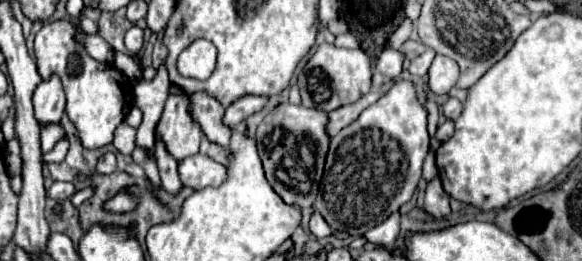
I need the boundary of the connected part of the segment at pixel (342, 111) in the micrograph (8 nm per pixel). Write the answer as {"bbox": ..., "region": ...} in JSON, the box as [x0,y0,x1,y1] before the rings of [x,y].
{"bbox":[328,91,382,135],"region":[[[370,91],[370,93],[362,95],[362,99],[354,101],[354,103],[348,103],[348,105],[342,105],[342,107],[338,107],[336,111],[332,111],[332,113],[328,115],[328,117],[330,117],[330,121],[328,121],[328,133],[330,133],[330,135],[336,135],[340,129],[344,129],[344,127],[348,127],[350,123],[354,123],[354,119],[358,119],[358,115],[360,115],[366,107],[370,107],[372,103],[376,103],[380,97],[382,97],[380,91]]]}

